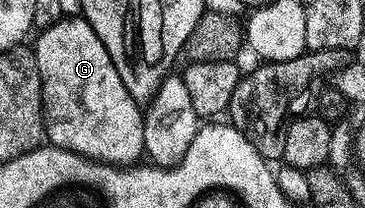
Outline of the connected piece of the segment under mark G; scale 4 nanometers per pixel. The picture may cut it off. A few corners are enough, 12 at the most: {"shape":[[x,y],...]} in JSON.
{"shape":[[84,18],[37,34],[47,142],[113,165],[144,116]]}

